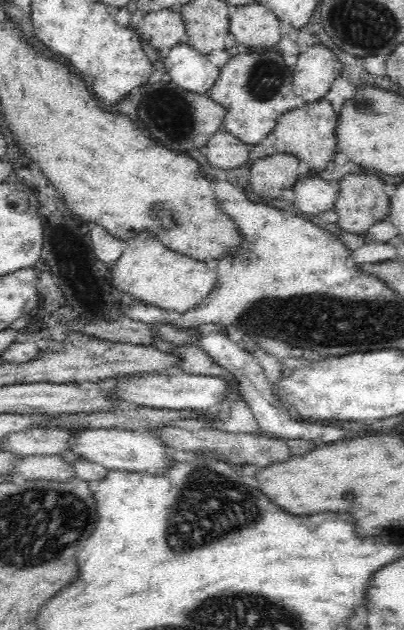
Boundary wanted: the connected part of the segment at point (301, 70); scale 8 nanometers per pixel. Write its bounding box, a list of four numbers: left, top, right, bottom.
[292,45,342,103]

